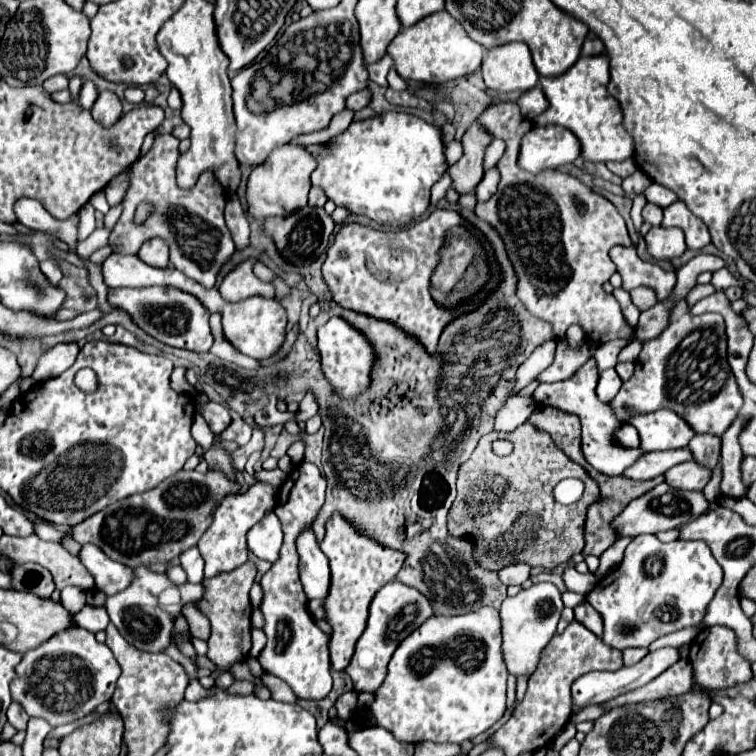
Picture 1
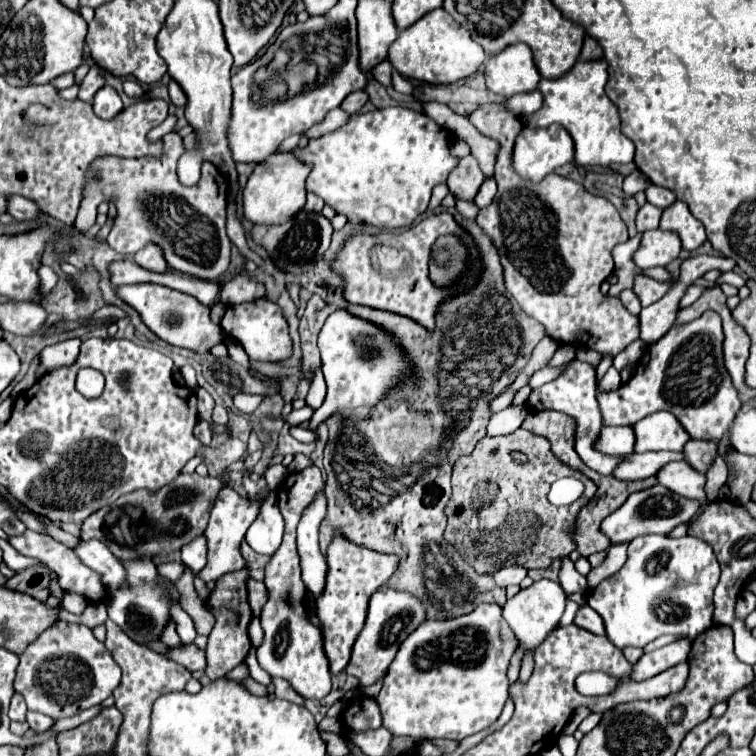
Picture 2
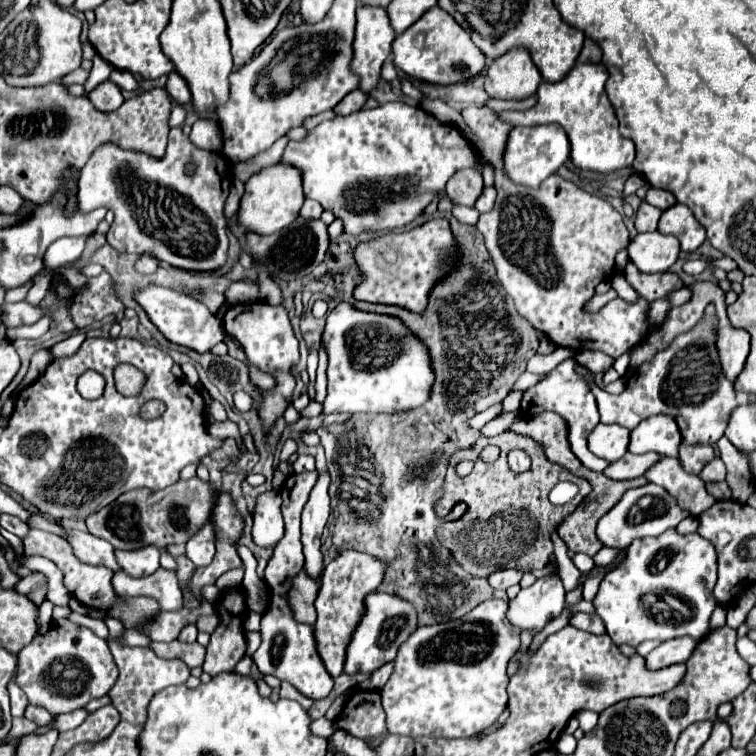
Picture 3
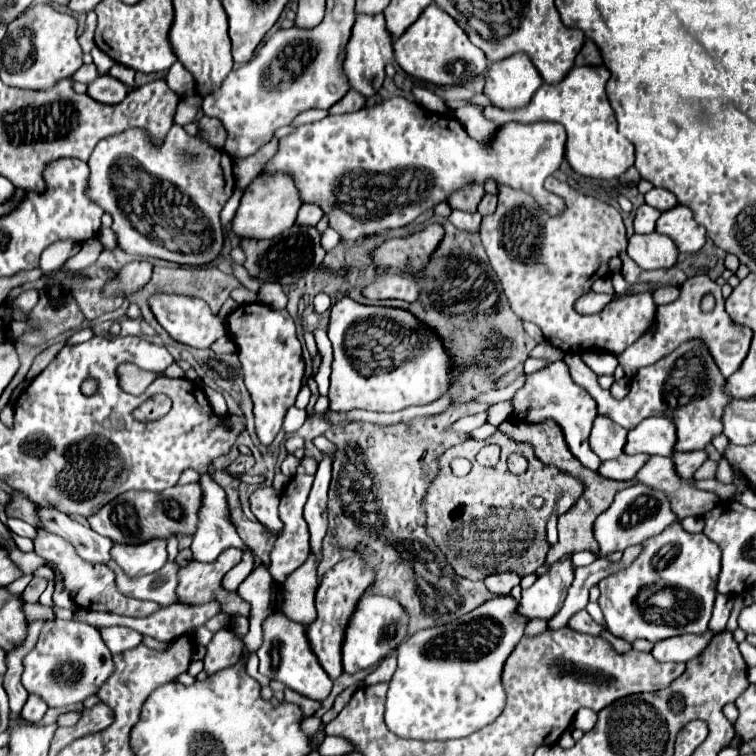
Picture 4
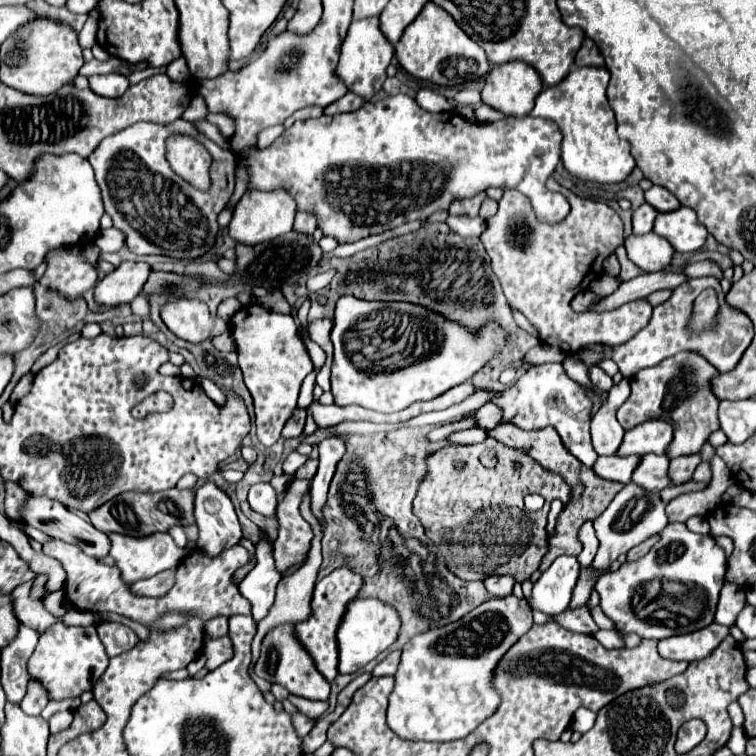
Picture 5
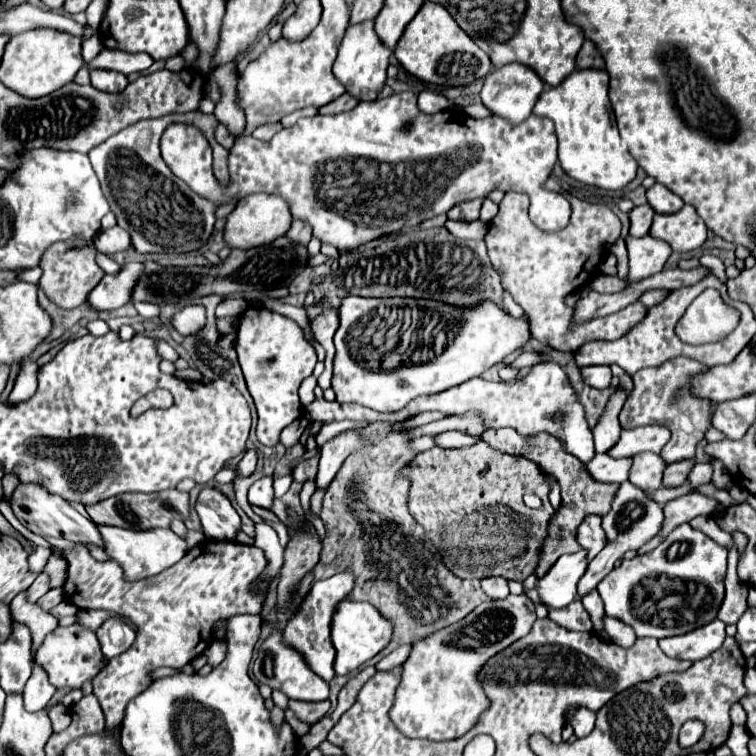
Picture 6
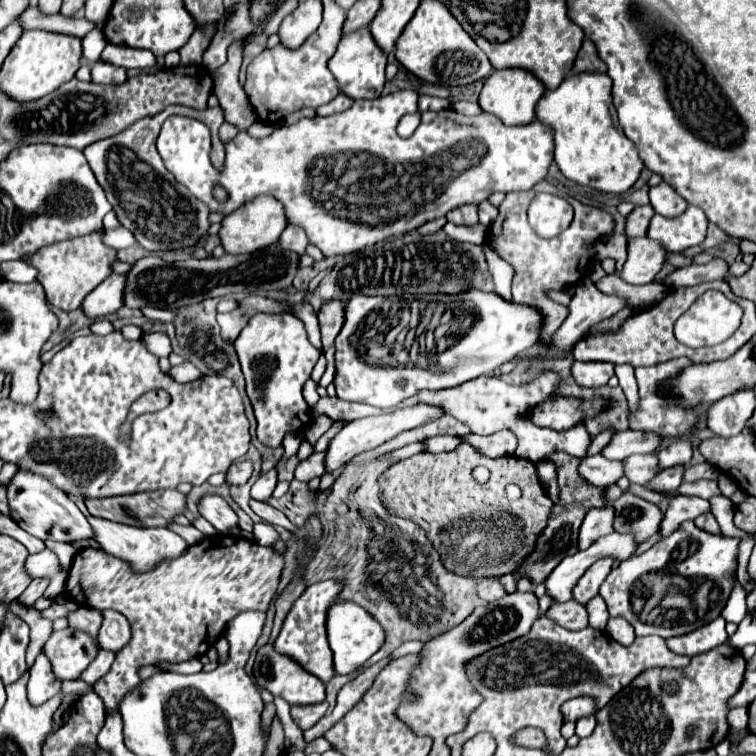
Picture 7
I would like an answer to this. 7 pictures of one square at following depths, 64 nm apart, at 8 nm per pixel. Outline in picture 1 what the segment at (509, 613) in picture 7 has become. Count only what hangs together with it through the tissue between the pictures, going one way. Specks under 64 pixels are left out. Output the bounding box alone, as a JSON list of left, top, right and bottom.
[370,608,508,744]

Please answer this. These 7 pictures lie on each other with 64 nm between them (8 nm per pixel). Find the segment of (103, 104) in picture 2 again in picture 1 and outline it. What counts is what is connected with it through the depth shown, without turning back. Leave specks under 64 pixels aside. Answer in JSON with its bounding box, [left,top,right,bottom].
[90,92,122,128]

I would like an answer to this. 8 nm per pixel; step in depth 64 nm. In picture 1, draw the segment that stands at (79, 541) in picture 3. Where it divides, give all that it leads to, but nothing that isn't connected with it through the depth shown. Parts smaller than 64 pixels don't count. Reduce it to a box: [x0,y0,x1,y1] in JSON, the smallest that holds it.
[80,544,134,596]

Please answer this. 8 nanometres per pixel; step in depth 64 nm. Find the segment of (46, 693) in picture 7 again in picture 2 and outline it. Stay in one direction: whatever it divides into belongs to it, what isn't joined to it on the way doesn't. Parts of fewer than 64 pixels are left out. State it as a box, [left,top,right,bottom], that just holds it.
[28,712,52,734]

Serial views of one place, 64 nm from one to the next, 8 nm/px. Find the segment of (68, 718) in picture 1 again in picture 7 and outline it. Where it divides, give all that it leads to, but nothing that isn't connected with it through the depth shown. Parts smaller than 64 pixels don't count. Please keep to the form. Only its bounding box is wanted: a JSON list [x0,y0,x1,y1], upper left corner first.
[42,628,98,680]

